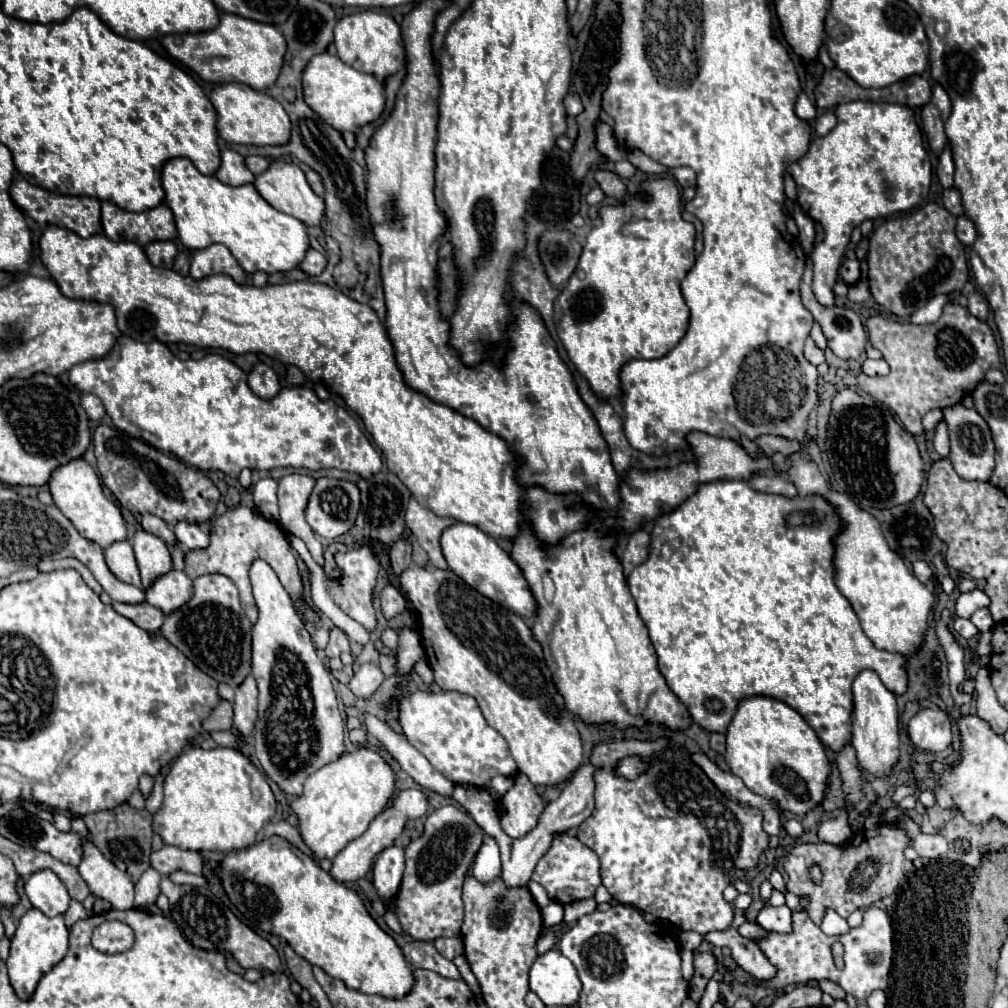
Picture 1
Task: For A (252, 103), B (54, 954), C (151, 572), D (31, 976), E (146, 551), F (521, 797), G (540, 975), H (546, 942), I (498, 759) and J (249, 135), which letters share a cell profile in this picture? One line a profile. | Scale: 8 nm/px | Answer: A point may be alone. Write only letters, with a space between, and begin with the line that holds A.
A J
B D
C E
F
G
H
I

